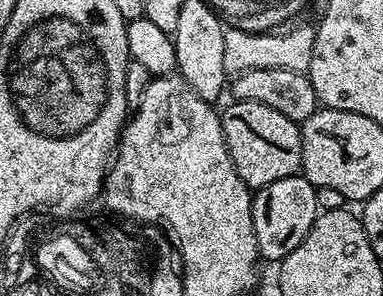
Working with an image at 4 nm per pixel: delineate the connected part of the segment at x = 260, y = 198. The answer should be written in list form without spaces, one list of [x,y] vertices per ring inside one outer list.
[[[300,173],[271,181],[271,185],[263,185],[253,191],[251,221],[255,229],[257,254],[262,260],[270,259],[273,265],[280,264],[281,260],[297,248],[299,241],[307,237],[319,214],[316,193],[317,188]]]

